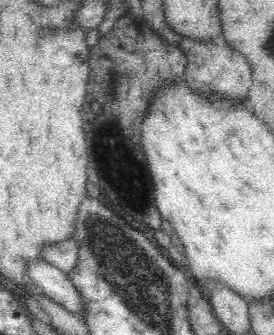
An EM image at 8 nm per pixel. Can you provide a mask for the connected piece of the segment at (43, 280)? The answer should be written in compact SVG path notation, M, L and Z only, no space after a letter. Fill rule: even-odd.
M29 260L26 275L49 299L82 318L82 301L67 274L45 260Z

